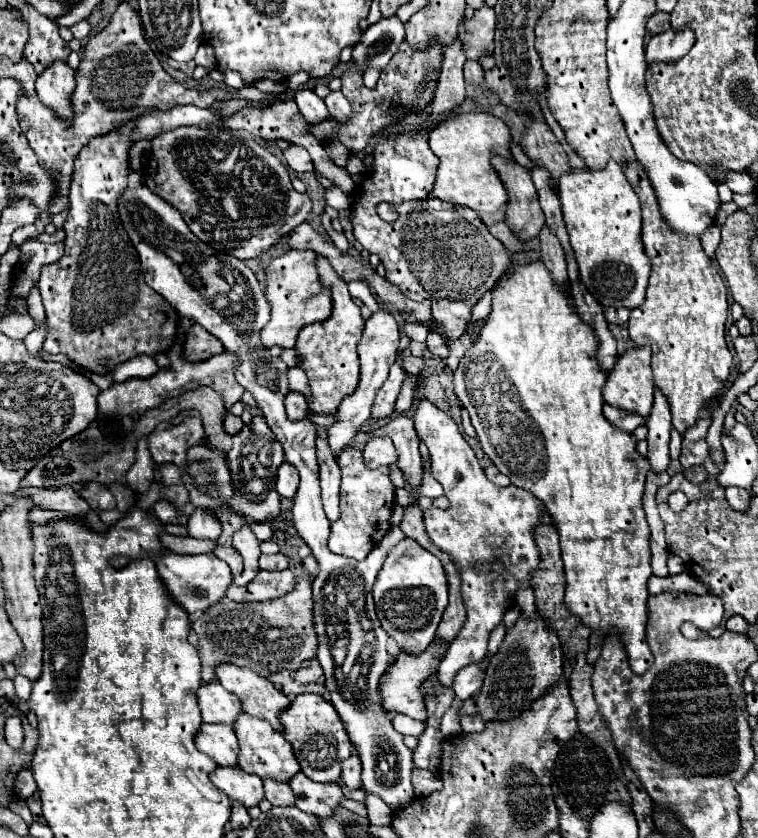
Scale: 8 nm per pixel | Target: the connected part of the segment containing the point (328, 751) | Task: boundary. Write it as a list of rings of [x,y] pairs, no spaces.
[[[300,694],[294,698],[290,708],[282,712],[280,720],[284,726],[284,738],[292,744],[302,772],[314,782],[340,780],[340,764],[350,756],[352,744],[334,706],[318,694]]]

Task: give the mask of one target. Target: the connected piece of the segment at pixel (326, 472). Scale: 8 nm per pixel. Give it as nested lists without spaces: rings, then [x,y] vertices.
[[[318,428],[318,462],[320,462],[320,488],[322,488],[322,504],[326,518],[334,522],[338,512],[338,492],[340,492],[340,468],[330,448],[326,448],[326,428]]]

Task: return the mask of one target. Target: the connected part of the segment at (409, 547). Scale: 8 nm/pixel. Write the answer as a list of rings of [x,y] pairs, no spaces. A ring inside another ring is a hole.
[[[404,538],[398,546],[390,550],[382,570],[378,572],[372,594],[378,620],[388,636],[398,642],[402,652],[414,656],[422,654],[434,640],[436,626],[448,606],[448,578],[440,558],[422,548],[416,540]]]

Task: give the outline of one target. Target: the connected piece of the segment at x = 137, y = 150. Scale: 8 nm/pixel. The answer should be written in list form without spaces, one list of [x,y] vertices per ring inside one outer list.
[[[142,140],[142,142],[134,142],[132,148],[130,148],[130,164],[132,164],[132,170],[140,170],[142,166],[142,156],[144,152],[150,148],[150,142],[148,140]]]

